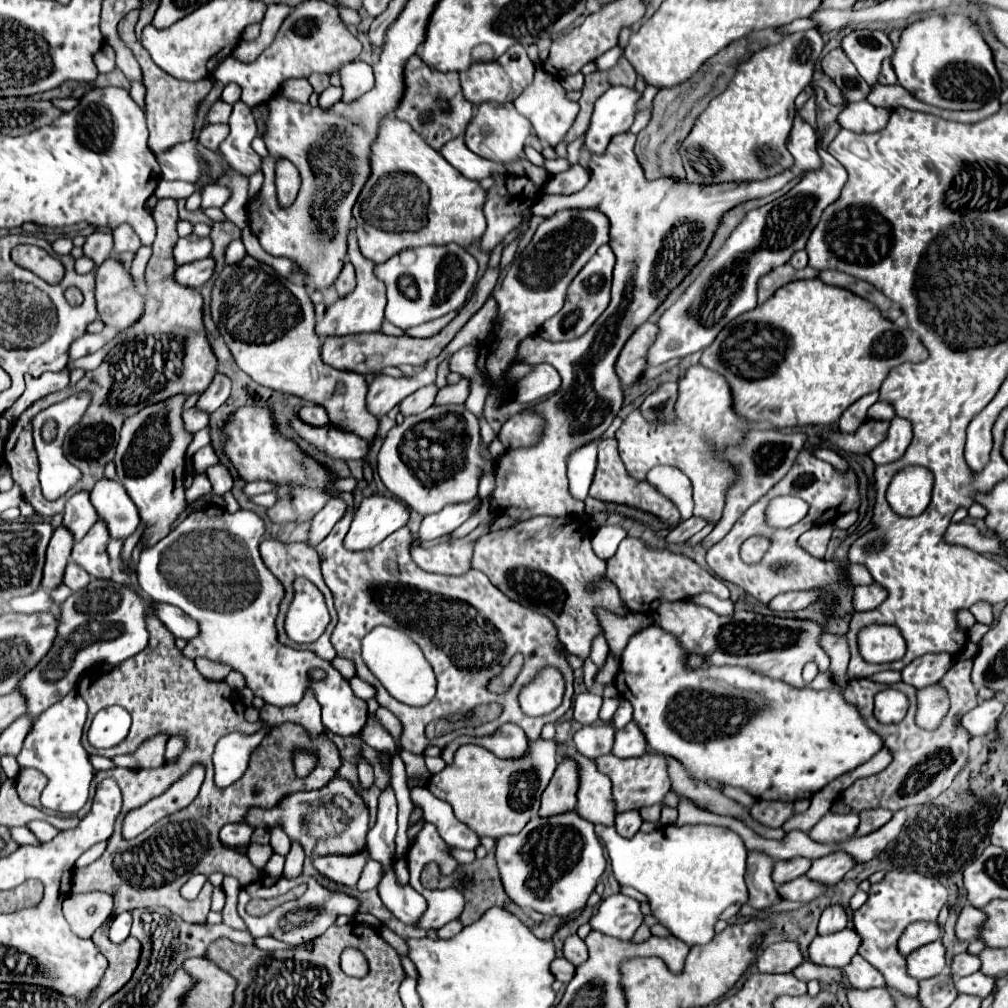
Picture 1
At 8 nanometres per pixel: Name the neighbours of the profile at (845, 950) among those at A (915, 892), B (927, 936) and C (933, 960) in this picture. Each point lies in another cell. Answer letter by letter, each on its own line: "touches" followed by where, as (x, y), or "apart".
A: touches (861, 939)
B: apart
C: apart

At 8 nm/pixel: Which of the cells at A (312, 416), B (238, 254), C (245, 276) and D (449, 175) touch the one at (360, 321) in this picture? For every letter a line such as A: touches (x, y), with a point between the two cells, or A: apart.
A: apart
B: apart
C: touches (316, 331)
D: touches (359, 249)

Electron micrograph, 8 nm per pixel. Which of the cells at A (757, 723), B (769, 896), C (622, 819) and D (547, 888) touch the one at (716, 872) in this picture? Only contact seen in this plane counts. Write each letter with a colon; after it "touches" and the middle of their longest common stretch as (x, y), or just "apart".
A: apart
B: touches (744, 878)
C: touches (624, 836)
D: touches (600, 839)

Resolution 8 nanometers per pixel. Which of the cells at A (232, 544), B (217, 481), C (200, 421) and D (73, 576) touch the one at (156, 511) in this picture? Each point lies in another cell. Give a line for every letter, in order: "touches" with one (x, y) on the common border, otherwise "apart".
A: touches (159, 540)
B: apart
C: touches (184, 425)
D: apart

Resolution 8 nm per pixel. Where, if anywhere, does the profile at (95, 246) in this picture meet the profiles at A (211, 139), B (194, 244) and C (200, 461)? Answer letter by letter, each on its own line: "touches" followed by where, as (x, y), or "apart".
A: apart
B: apart
C: apart

